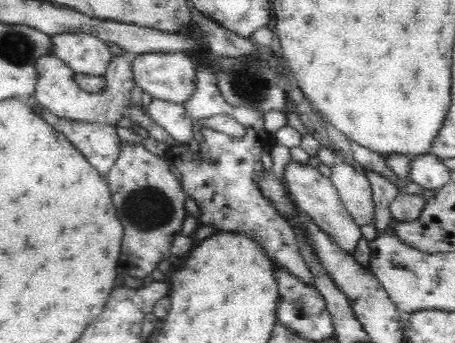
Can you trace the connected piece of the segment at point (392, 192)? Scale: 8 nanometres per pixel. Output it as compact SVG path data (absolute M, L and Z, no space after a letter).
M367 169L364 172L372 187L374 224L378 234L388 234L388 226L393 221L392 212L390 212L390 202L399 194L399 187L377 172Z

